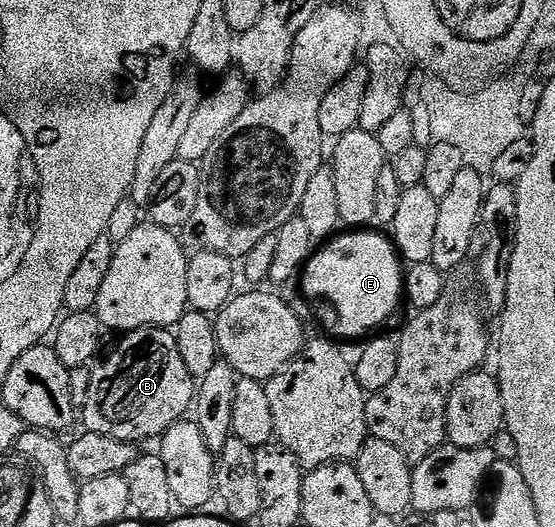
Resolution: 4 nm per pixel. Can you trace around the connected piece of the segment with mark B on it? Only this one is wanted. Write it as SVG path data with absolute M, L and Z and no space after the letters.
M142 328L136 329L135 332L127 332L121 337L122 340L118 344L118 349L99 366L90 372L90 387L86 390L86 402L80 408L80 420L84 425L85 431L95 432L96 434L104 434L108 438L116 438L117 440L128 440L131 442L143 442L142 440L150 440L161 437L163 432L170 429L173 424L179 423L183 419L182 416L186 411L191 411L192 405L196 400L196 380L188 374L188 366L184 366L184 358L180 358L180 346L178 345L178 337L173 331L165 328Z

